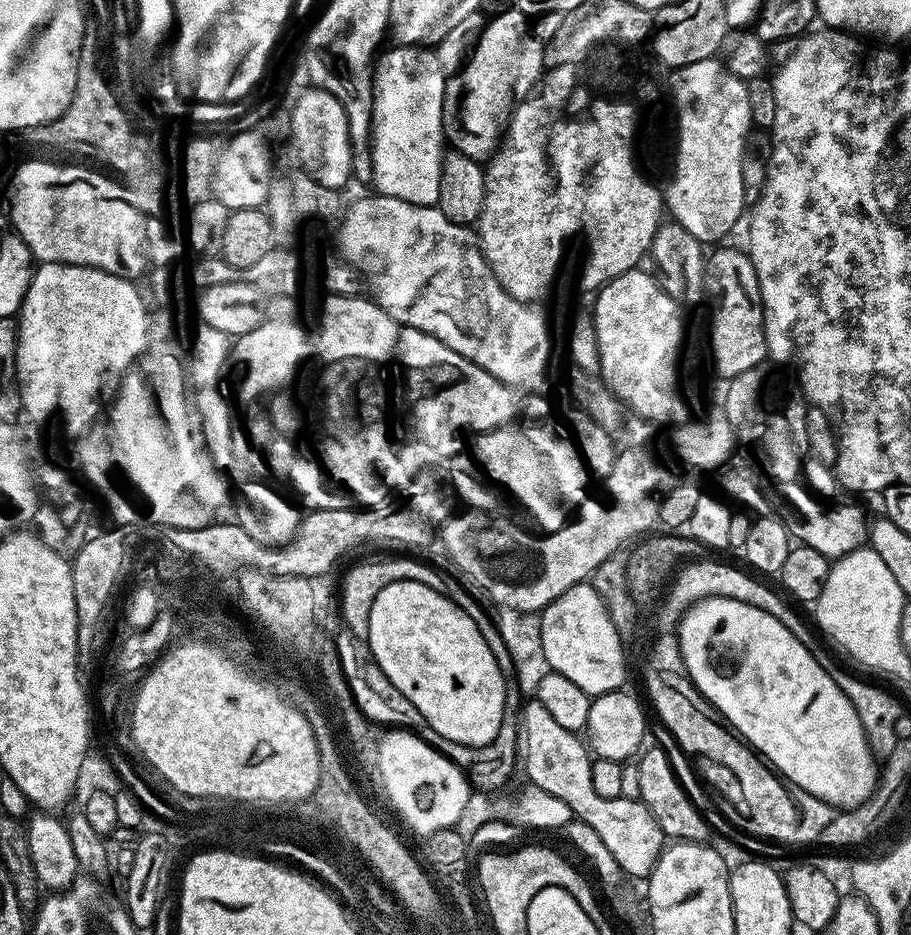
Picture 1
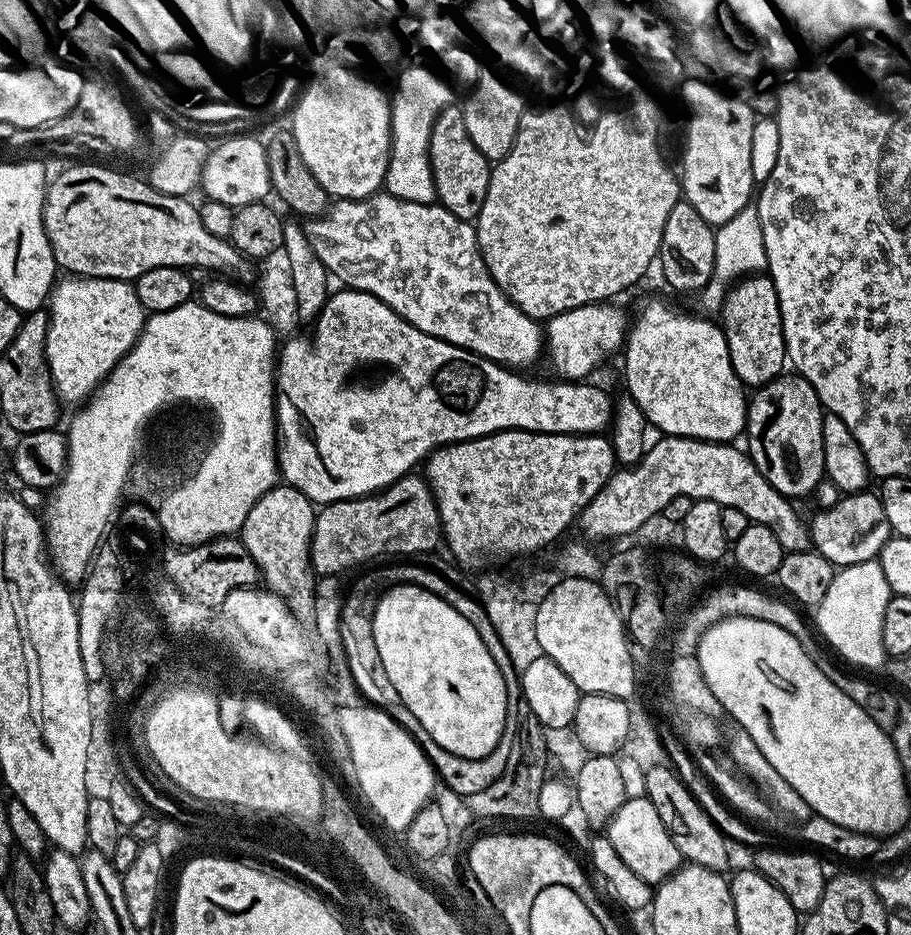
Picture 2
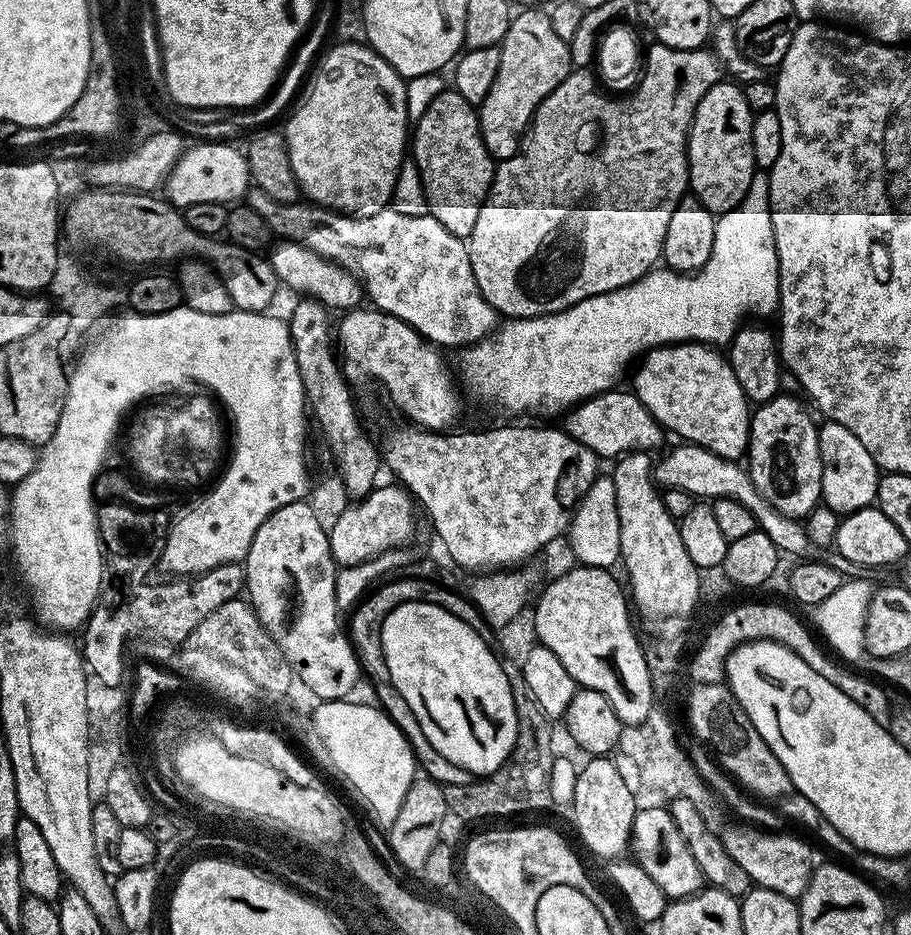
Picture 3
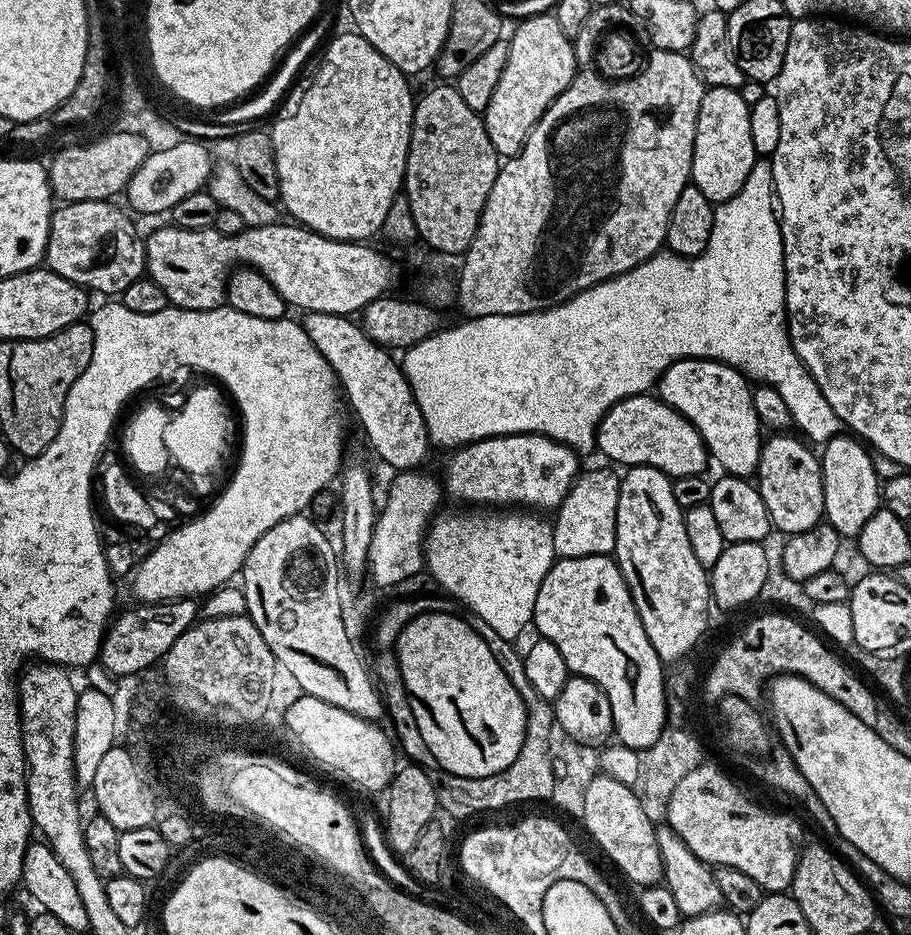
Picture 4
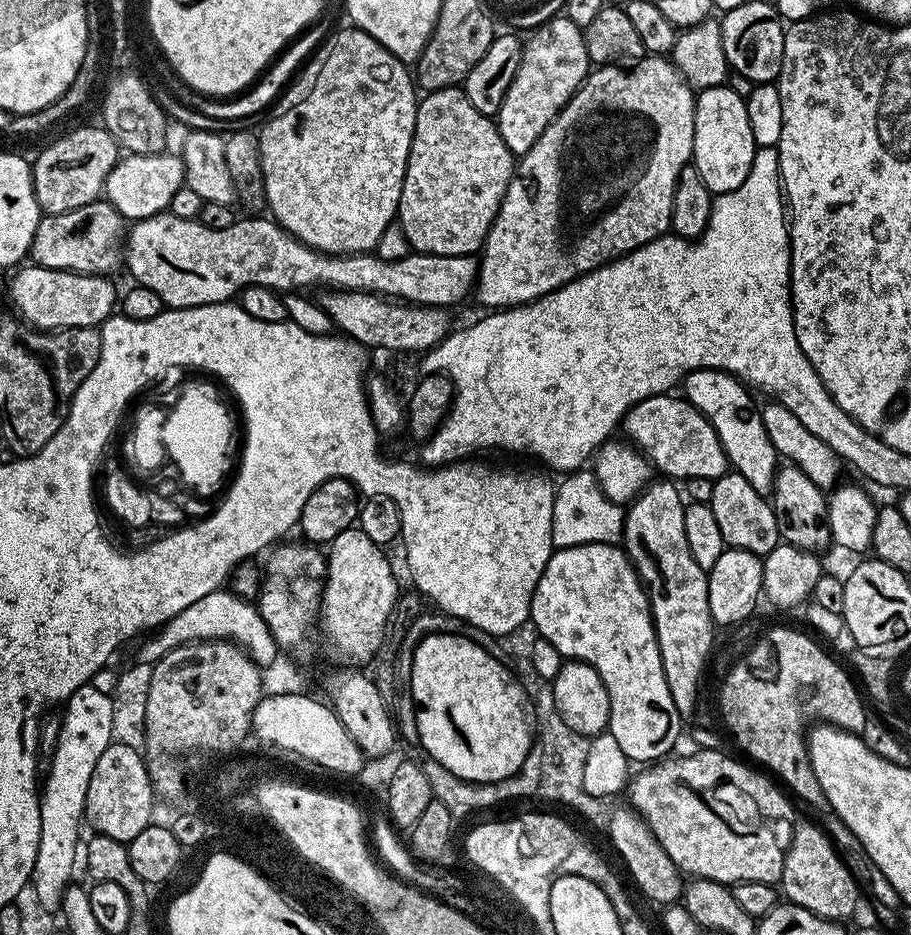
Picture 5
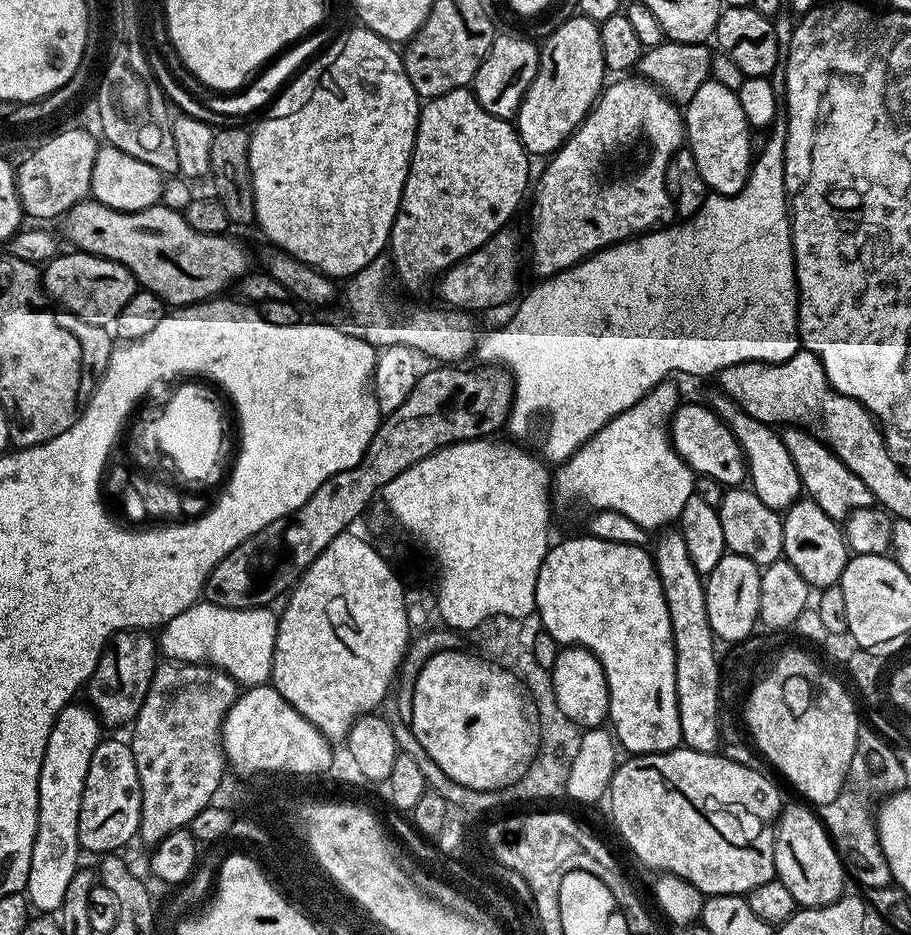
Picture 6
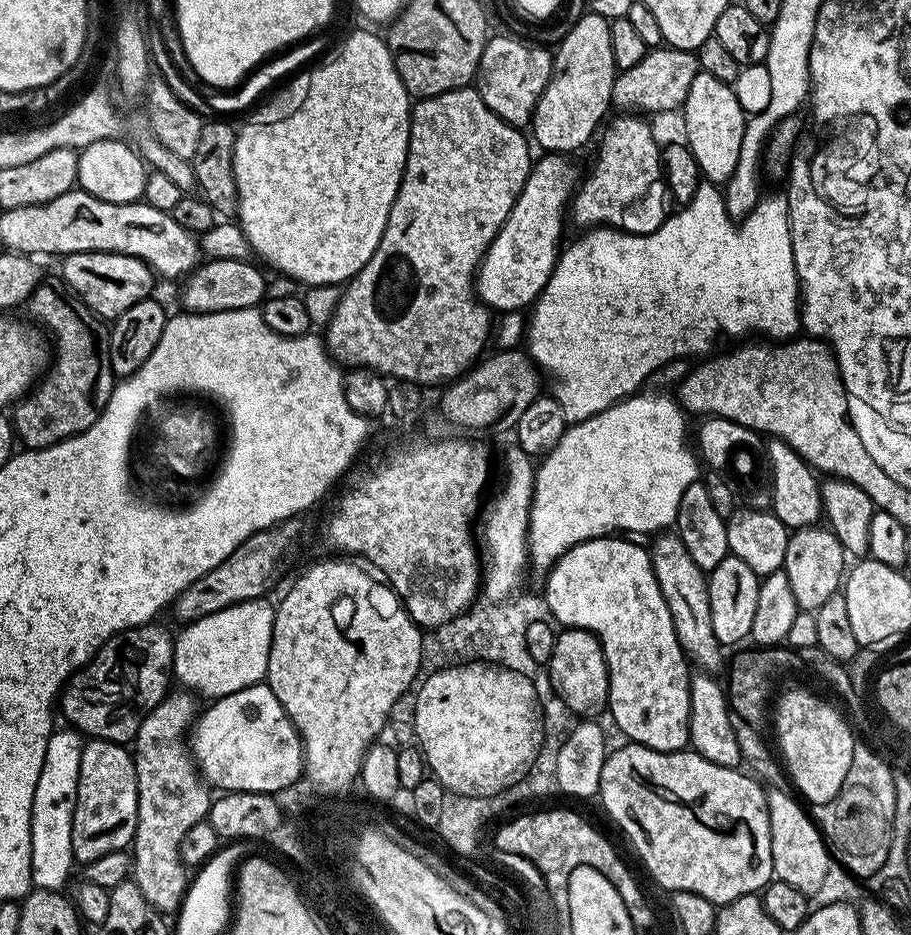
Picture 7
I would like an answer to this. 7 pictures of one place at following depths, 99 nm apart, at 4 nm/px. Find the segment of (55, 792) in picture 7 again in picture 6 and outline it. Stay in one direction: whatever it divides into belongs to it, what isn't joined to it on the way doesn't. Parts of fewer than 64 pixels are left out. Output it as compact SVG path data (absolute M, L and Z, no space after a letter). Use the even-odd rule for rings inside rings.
M73 702L60 711L47 739L46 754L39 771L38 826L25 893L29 905L42 914L59 911L70 880L80 866L78 854L81 855L82 849L78 842L78 815L82 790L90 759L102 739L99 717L91 707L81 704Z

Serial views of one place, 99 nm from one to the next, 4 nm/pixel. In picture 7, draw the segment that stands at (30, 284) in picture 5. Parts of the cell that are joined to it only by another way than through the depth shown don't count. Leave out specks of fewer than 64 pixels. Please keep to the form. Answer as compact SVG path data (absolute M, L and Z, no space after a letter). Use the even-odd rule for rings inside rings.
M71 252L63 257L59 275L62 277L68 291L76 295L101 321L113 322L120 315L125 314L134 303L153 295L152 287L158 283L158 277L152 267L133 256L118 254L117 252Z

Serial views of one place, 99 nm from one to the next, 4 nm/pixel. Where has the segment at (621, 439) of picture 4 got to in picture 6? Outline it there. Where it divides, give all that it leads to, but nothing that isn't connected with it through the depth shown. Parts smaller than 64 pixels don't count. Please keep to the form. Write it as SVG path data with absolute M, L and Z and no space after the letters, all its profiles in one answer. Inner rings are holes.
M681 403L669 424L677 454L691 466L693 473L714 478L725 488L739 487L747 481L747 463L740 443L709 405Z

